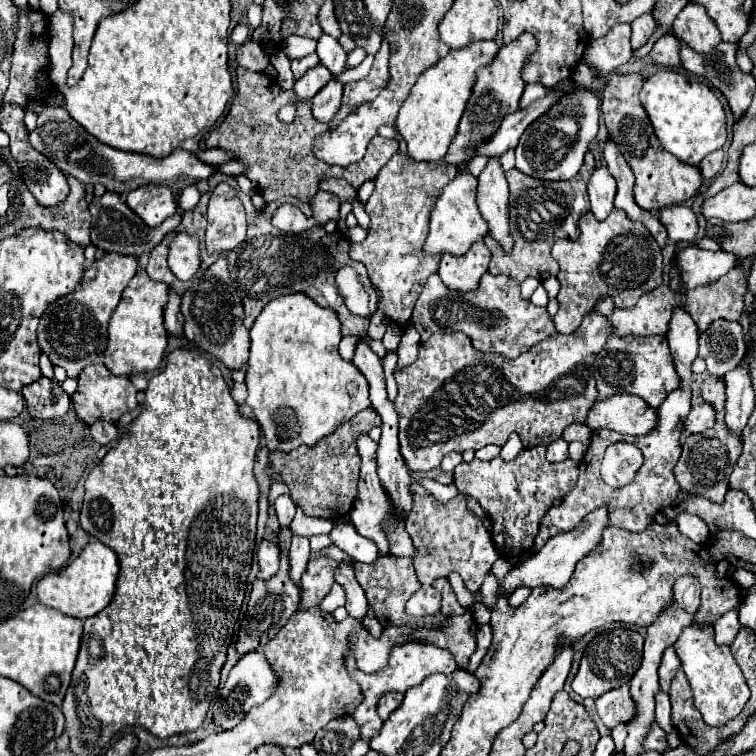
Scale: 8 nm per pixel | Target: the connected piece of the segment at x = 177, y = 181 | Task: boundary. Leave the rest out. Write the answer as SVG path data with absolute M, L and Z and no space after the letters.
M45 108L39 114L37 128L31 132L31 146L51 158L59 170L65 174L75 176L79 182L91 182L91 184L103 184L109 192L125 194L145 184L163 184L171 186L175 192L183 190L189 184L195 184L195 180L207 180L213 174L213 168L205 162L201 162L195 154L177 148L171 152L169 158L159 160L147 154L137 152L125 152L111 148L97 138L93 138L79 122L75 122L65 108Z

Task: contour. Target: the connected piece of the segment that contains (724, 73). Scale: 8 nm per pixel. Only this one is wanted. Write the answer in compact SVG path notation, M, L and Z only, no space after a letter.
M679 42L679 46L681 46L681 66L697 76L707 78L709 84L721 90L735 118L741 118L751 104L755 92L755 80L751 78L751 74L739 70L735 62L737 48L733 44L721 42L721 56L713 56L713 54L699 54L689 46L683 46L683 42Z

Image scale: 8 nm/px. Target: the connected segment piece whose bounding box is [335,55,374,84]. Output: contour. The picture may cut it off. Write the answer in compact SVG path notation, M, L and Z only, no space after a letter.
M367 55L365 60L363 62L351 69L347 69L343 74L340 74L339 76L335 76L337 80L339 80L342 84L346 84L352 81L357 81L362 78L365 78L365 76L368 75L374 61L374 55Z

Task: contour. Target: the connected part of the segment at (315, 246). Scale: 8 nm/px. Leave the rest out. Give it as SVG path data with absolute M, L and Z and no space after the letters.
M235 186L237 190L237 198L243 202L245 212L247 212L247 240L245 244L241 244L237 250L233 250L229 254L229 272L231 272L231 284L235 286L235 290L239 290L239 296L243 300L243 308L245 308L245 326L251 328L255 318L261 314L263 306L267 306L267 302L283 296L283 294L293 294L293 292L305 292L307 296L311 296L319 306L329 306L339 314L339 320L343 324L343 336L367 336L367 328L369 328L369 320L371 316L355 316L349 312L349 308L345 306L343 298L337 292L337 282L335 282L335 266L333 264L347 264L351 268L357 270L357 276L365 288L365 292L369 294L369 310L371 314L377 308L377 296L373 292L373 286L369 282L367 276L367 268L361 262L355 262L349 256L349 248L351 242L349 238L335 230L335 232L325 232L323 226L315 224L313 228L301 232L301 234L289 234L289 232L281 232L277 228L271 226L271 218L275 214L275 208L281 204L279 202L271 202L265 204L261 210L257 210L251 204L251 198L247 194L241 192L239 186Z

